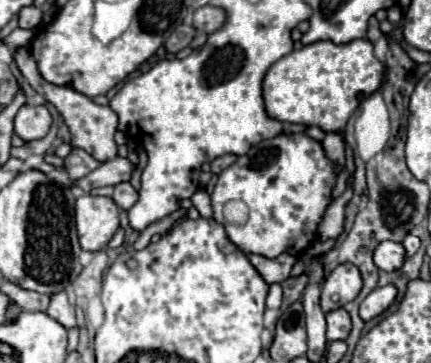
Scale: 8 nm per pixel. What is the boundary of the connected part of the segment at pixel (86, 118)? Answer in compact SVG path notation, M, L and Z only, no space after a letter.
M18 48L16 52L16 64L20 68L20 72L24 74L26 82L46 98L46 102L54 104L56 110L60 112L60 116L64 118L68 130L70 130L70 144L74 148L82 148L86 152L90 152L94 158L98 158L100 162L106 162L106 160L112 160L116 158L116 142L114 142L114 134L116 134L116 126L118 126L118 116L114 114L114 110L110 106L100 106L96 104L94 100L90 100L88 96L72 90L72 88L66 88L66 86L54 86L50 82L46 82L40 74L38 74L38 68L36 68L36 62L30 54L28 48Z

